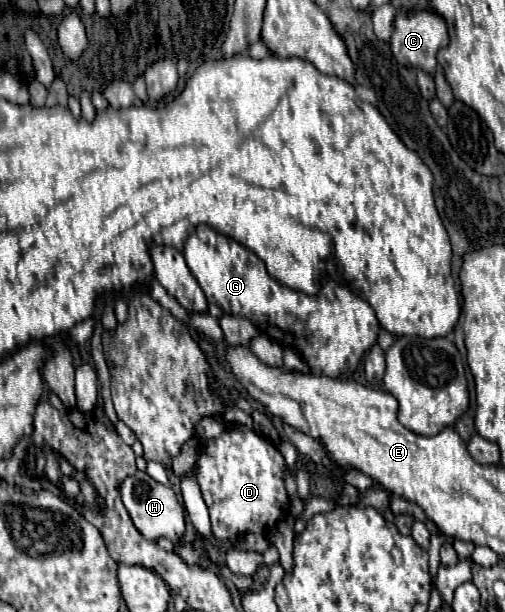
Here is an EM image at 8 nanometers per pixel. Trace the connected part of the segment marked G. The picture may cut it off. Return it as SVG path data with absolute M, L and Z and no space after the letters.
M199 224L195 232L189 234L183 246L183 256L193 278L199 282L203 294L207 296L209 304L219 306L225 314L243 316L251 320L263 336L269 336L273 342L297 350L309 362L313 374L345 376L347 372L357 368L363 354L377 342L377 334L381 326L377 322L373 308L365 300L355 296L345 284L327 280L327 276L323 276L323 288L319 288L319 294L315 296L307 296L303 292L291 290L267 274L265 264L255 256L255 252L243 248L243 244L239 244L237 240L231 240L221 232L215 232L215 228L207 224Z

